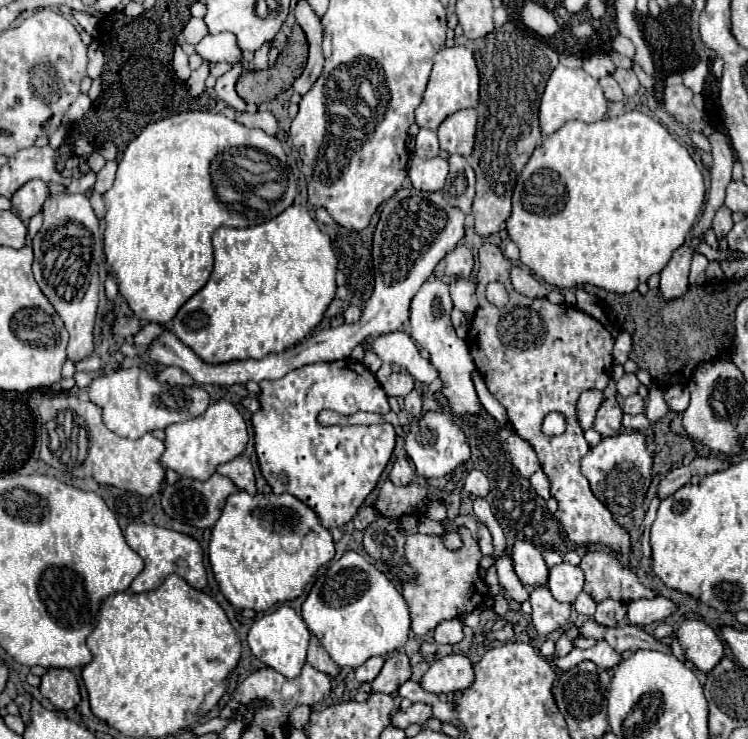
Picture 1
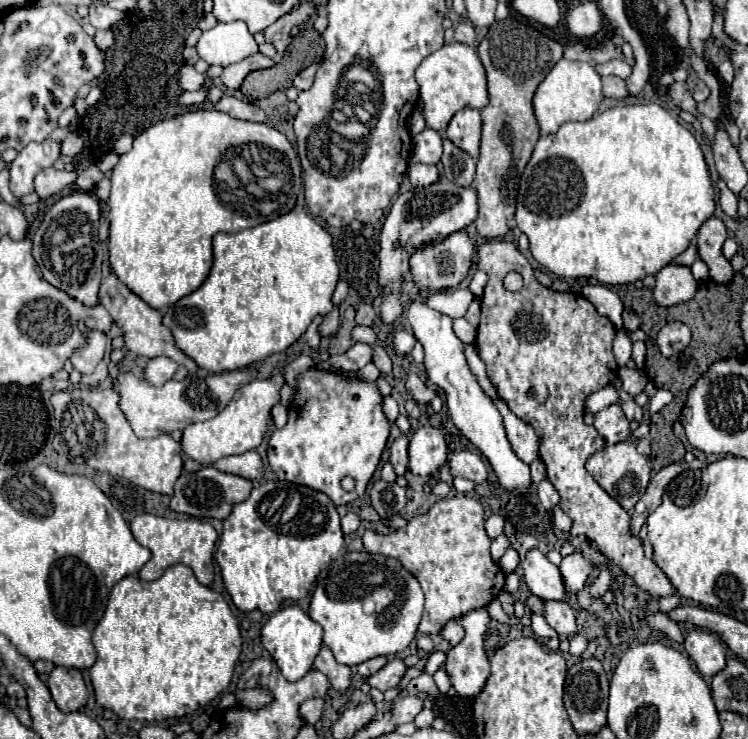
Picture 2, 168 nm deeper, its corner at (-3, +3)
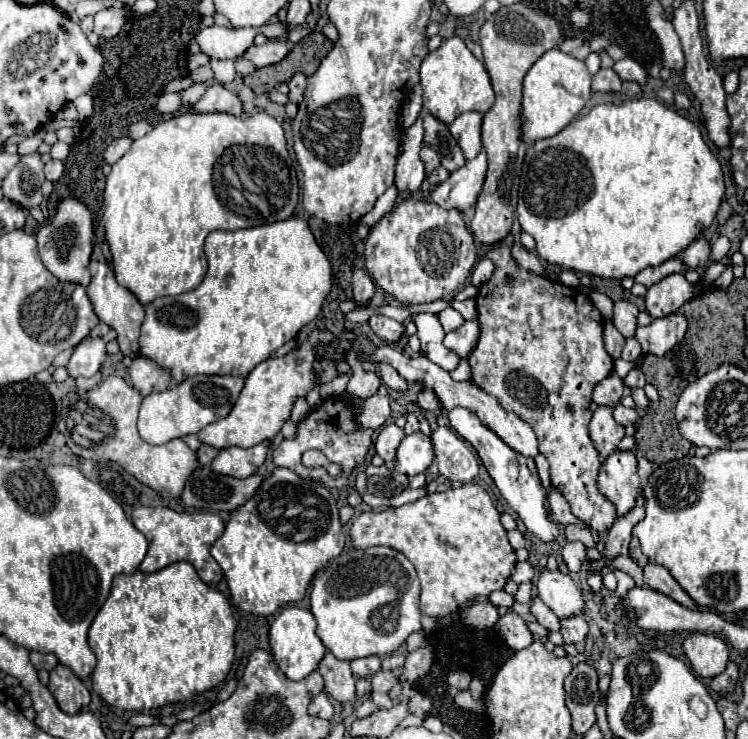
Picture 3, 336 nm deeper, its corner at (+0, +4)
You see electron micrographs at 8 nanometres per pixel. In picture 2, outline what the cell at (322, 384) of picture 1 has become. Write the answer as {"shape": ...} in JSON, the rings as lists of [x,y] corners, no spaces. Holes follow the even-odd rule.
{"shape":[[[314,368],[298,378],[288,424],[276,430],[268,442],[268,462],[278,480],[320,490],[340,506],[364,494],[386,448],[388,434],[390,422],[382,412],[382,396],[374,382]],[[324,396],[326,400],[322,400]],[[344,476],[356,480],[352,492],[342,490],[340,480]]]}

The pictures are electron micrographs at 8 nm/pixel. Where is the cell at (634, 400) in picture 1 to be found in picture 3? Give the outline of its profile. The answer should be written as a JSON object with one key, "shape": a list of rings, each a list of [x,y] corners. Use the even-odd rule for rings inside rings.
{"shape":[[[617,403],[617,405],[613,407],[613,417],[615,417],[617,423],[621,423],[621,425],[629,425],[629,423],[635,423],[639,415],[637,415],[635,409],[627,409],[627,407],[623,407],[621,403]]]}

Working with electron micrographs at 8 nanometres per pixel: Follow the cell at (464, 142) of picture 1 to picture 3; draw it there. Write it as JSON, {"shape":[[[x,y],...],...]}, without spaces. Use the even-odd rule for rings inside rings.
{"shape":[[[477,111],[461,113],[451,125],[449,131],[457,139],[459,147],[465,153],[465,159],[473,159],[481,151],[481,119],[483,115]]]}

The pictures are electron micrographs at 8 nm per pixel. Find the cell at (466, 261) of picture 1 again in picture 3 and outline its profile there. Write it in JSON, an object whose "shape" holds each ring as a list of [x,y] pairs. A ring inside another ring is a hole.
{"shape":[[[411,197],[401,201],[395,211],[387,213],[381,221],[375,223],[371,229],[367,243],[365,243],[365,265],[373,281],[397,301],[407,305],[431,303],[437,299],[451,299],[457,289],[463,287],[467,281],[473,265],[477,259],[477,249],[473,235],[467,231],[465,221],[459,211],[445,211],[433,203],[425,203],[423,199]]]}

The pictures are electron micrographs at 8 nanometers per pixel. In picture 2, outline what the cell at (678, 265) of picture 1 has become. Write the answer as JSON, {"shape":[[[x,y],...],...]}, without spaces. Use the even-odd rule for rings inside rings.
{"shape":[[[668,264],[656,274],[654,300],[658,306],[674,306],[688,302],[698,290],[698,282],[692,278],[690,268]]]}

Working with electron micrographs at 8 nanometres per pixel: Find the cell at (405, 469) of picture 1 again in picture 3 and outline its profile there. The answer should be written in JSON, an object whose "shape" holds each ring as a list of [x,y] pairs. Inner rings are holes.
{"shape":[[[395,423],[383,425],[379,437],[375,439],[377,455],[379,455],[385,463],[393,463],[393,461],[395,461],[397,447],[399,447],[399,443],[401,443],[403,437],[405,437],[405,431],[403,431],[401,427],[397,427]]]}

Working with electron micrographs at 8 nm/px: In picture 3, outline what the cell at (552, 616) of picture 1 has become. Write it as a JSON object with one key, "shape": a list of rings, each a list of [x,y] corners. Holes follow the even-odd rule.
{"shape":[[[573,615],[567,619],[561,619],[561,635],[565,639],[565,643],[581,643],[587,637],[587,621],[583,619],[583,615]]]}

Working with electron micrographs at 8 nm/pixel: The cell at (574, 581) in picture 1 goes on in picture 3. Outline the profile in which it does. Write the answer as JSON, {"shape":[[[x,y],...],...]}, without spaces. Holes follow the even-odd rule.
{"shape":[[[581,541],[567,543],[567,545],[563,547],[561,555],[563,555],[563,561],[565,561],[565,565],[567,565],[569,573],[577,573],[577,571],[583,567],[583,563],[587,561],[587,555],[585,555],[585,545],[583,545]]]}

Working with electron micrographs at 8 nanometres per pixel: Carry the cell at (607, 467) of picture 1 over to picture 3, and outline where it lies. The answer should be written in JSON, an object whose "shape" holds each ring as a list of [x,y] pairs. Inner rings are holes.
{"shape":[[[633,451],[611,453],[599,469],[597,475],[599,491],[617,507],[617,517],[625,515],[641,491],[641,481],[637,477],[637,457]]]}

